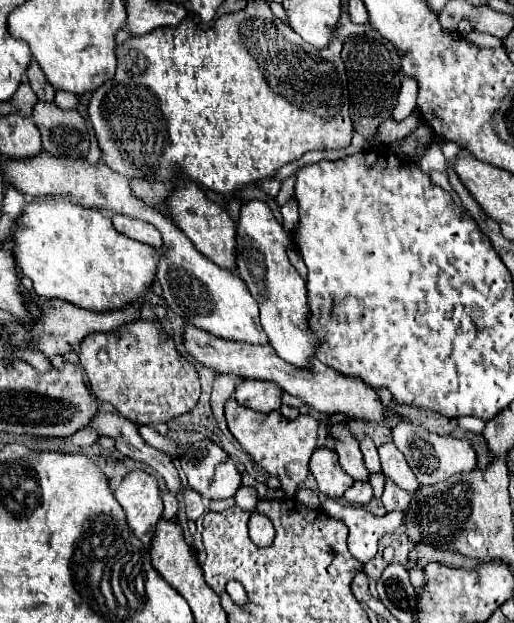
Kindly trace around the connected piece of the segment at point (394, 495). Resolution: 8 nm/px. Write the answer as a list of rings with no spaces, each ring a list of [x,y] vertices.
[[[393,479],[385,481],[385,493],[383,493],[383,505],[387,507],[387,511],[395,511],[397,507],[407,507],[413,499],[413,493],[397,487],[397,483],[393,483]]]

